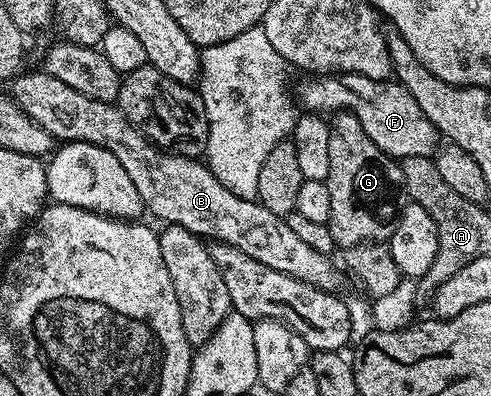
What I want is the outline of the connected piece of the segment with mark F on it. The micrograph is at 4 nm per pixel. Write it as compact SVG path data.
M334 73L312 75L300 89L299 104L309 113L332 115L337 111L353 113L362 123L362 131L374 139L374 143L387 157L432 157L438 148L436 129L426 119L422 107L406 91L406 87L392 79L375 81L357 73Z

